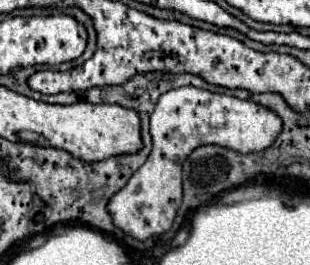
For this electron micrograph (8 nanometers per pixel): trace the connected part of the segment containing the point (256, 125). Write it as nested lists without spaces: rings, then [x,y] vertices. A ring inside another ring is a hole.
[[[178,87],[170,89],[164,95],[160,95],[154,113],[150,115],[150,133],[152,133],[152,153],[148,161],[130,177],[130,181],[112,195],[108,201],[108,213],[112,217],[112,223],[122,229],[126,235],[146,241],[152,235],[160,235],[168,231],[174,223],[176,211],[182,203],[182,163],[184,159],[200,145],[220,145],[238,153],[254,153],[270,147],[280,135],[280,117],[274,111],[268,111],[266,107],[256,105],[254,101],[242,101],[232,95],[220,95],[198,87]]]

